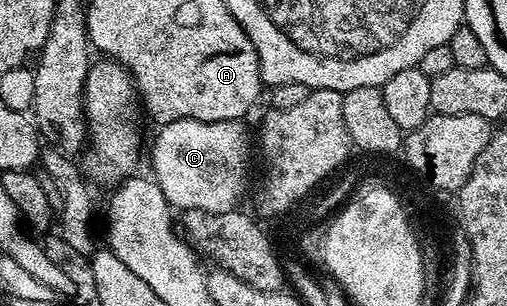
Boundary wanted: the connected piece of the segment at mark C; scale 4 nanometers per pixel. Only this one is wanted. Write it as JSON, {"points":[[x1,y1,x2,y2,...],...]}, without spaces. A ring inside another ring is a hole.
{"points":[[184,119,168,123,157,131,154,150,150,161,154,164,153,180,158,182,164,199,175,210,208,209,211,211,230,211,242,197,242,188,246,185,246,152,252,149,252,137,246,134,242,121,193,121]]}

